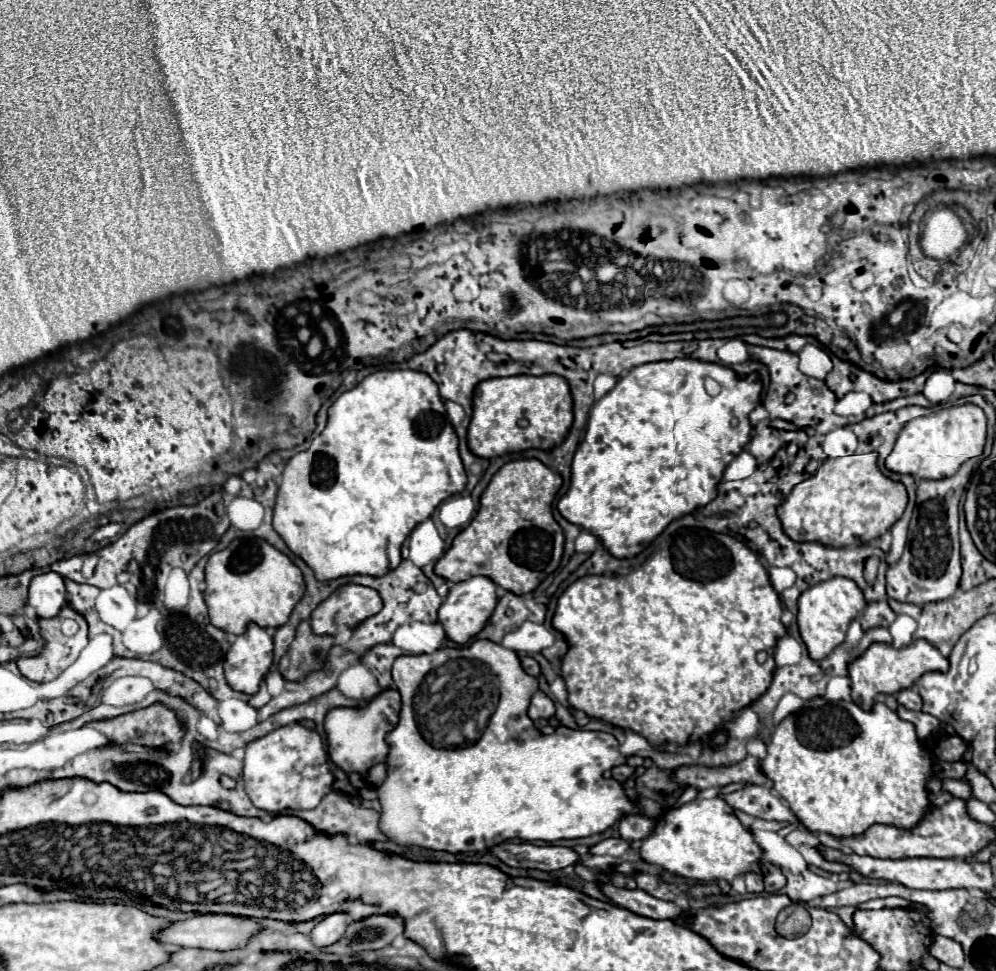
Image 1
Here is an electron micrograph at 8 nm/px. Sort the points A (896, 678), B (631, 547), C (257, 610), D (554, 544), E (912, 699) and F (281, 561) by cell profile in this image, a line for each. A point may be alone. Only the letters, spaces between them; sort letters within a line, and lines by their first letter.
A
B
C F
D
E

